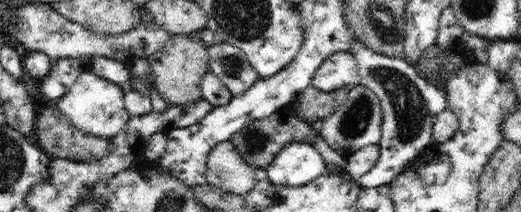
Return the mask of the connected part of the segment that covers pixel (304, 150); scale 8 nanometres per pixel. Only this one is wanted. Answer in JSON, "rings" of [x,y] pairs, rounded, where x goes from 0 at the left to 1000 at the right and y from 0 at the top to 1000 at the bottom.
{"rings":[[[589,665],[553,679],[501,816],[520,863],[570,882],[628,816],[628,783],[603,684]]]}

